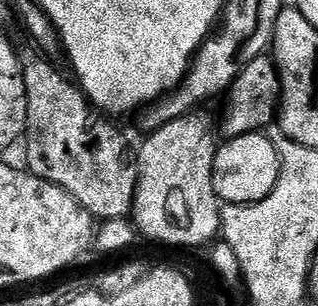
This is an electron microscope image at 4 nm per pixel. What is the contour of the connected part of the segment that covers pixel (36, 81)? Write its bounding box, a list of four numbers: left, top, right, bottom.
[21,55,138,221]

